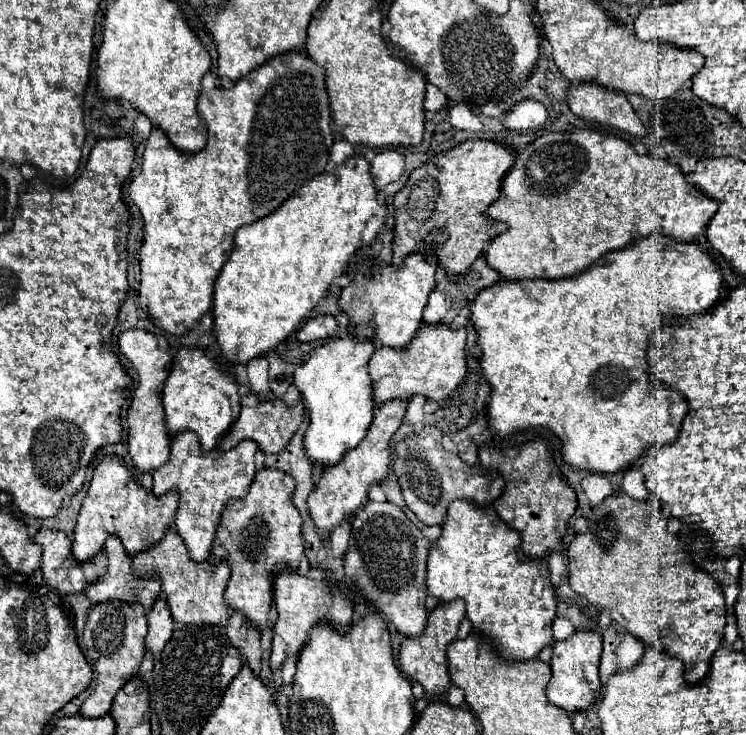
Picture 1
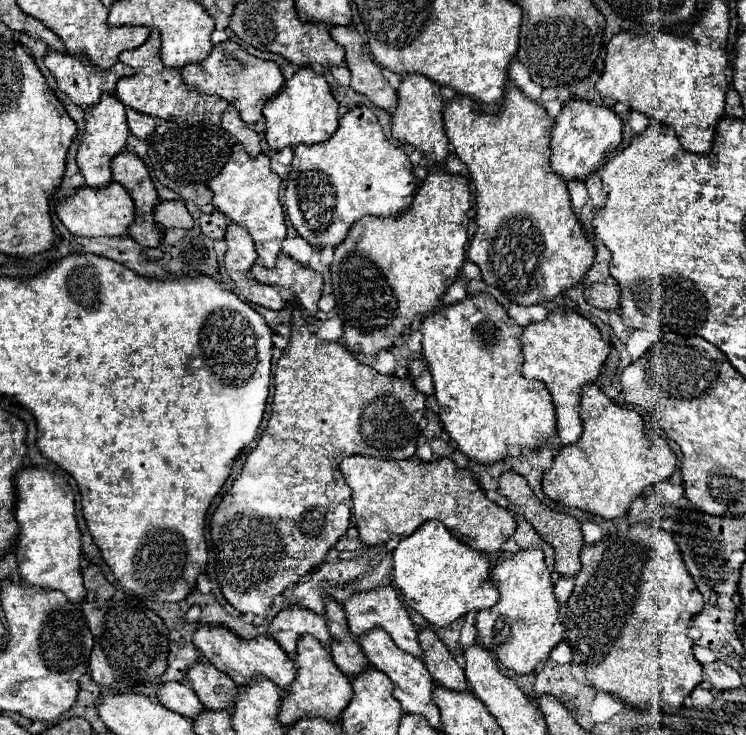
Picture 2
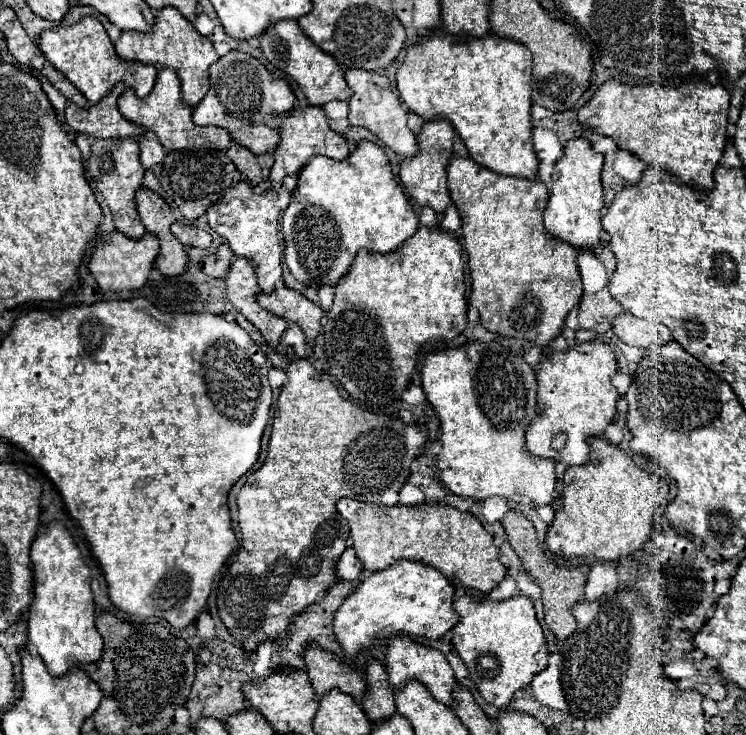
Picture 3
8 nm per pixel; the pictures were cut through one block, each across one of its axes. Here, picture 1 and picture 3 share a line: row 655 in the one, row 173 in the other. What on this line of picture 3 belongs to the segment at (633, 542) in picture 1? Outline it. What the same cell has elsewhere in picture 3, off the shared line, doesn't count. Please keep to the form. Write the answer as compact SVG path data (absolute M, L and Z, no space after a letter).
M705 79L676 86L669 82L648 82L628 86L616 80L604 82L598 92L592 96L588 106L578 110L578 122L590 128L594 134L612 138L620 150L628 150L638 156L646 166L658 166L660 170L670 172L680 178L686 186L710 194L714 188L714 170L724 154L726 144L726 124L728 124L728 106L730 94L722 84L708 84Z

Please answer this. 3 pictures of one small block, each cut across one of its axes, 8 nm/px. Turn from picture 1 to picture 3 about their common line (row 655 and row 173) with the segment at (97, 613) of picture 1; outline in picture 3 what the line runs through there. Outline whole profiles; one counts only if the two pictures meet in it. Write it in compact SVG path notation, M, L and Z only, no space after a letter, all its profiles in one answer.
M96 140L90 150L86 176L98 186L108 208L112 210L116 230L134 240L140 240L146 234L146 228L140 222L136 202L134 202L134 196L142 188L142 180L144 180L144 168L140 166L138 142L136 140Z

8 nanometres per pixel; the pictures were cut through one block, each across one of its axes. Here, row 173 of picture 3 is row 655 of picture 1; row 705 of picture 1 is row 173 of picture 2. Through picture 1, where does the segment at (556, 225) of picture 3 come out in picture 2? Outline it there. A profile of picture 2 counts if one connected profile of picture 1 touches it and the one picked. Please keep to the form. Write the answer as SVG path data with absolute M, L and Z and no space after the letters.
M584 100L568 102L558 114L556 126L552 130L550 166L554 174L562 176L564 180L586 180L598 170L600 162L604 162L604 158L612 150L616 150L620 142L622 142L622 122L614 110Z

